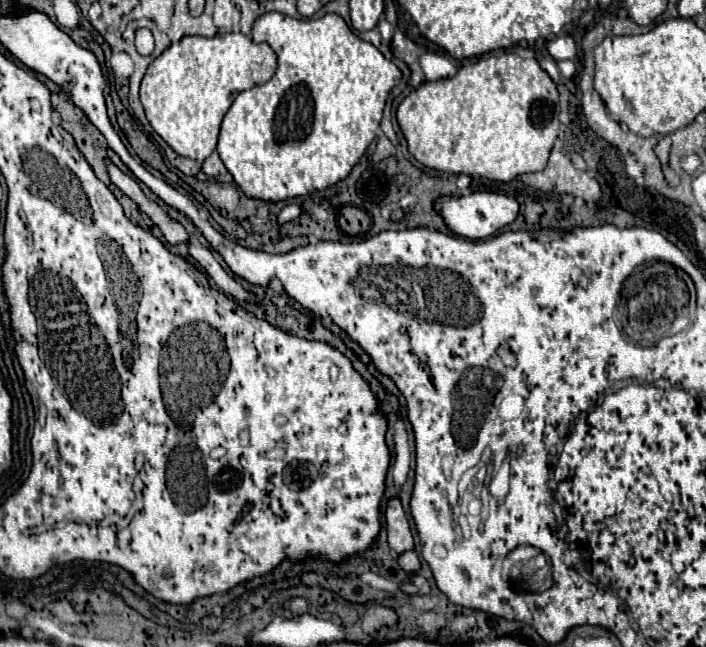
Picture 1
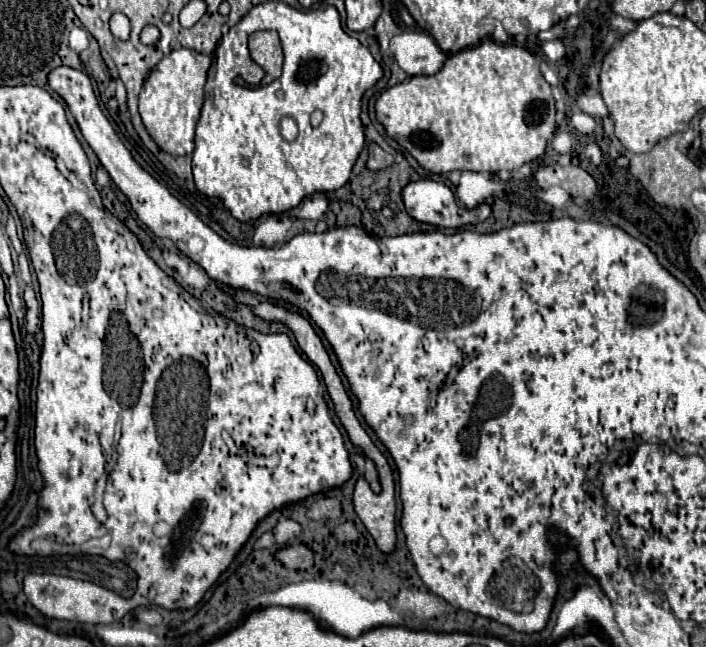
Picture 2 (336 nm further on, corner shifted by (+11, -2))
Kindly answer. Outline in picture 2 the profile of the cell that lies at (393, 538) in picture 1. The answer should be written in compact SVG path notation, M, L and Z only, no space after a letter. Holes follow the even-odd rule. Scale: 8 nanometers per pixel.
M369 458L365 460L365 478L369 480L369 484L371 484L371 488L373 488L375 492L379 492L379 490L381 490L379 480L377 480L377 470L375 470L375 464L373 464Z

